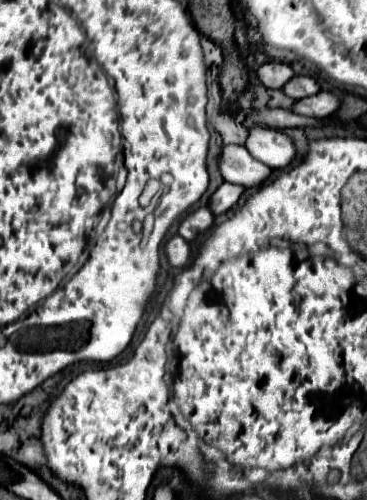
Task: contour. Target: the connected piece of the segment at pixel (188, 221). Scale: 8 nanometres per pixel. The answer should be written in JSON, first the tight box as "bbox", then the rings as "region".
{"bbox":[179,207,213,241],"region":[[[199,207],[193,213],[189,213],[181,225],[179,225],[179,235],[187,241],[193,241],[199,233],[209,229],[213,225],[213,213],[207,207]]]}

